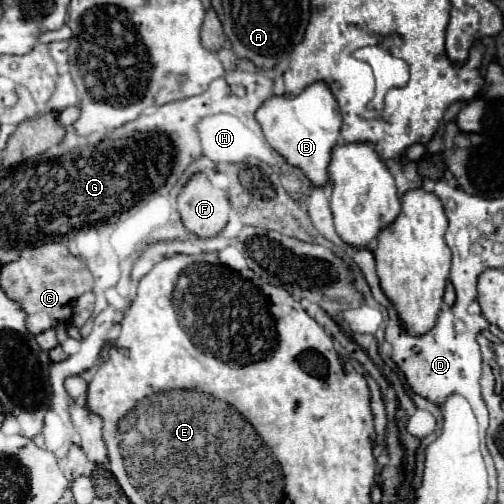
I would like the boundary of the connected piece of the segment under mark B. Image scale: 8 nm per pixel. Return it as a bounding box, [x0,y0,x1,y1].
[257,82,341,188]

